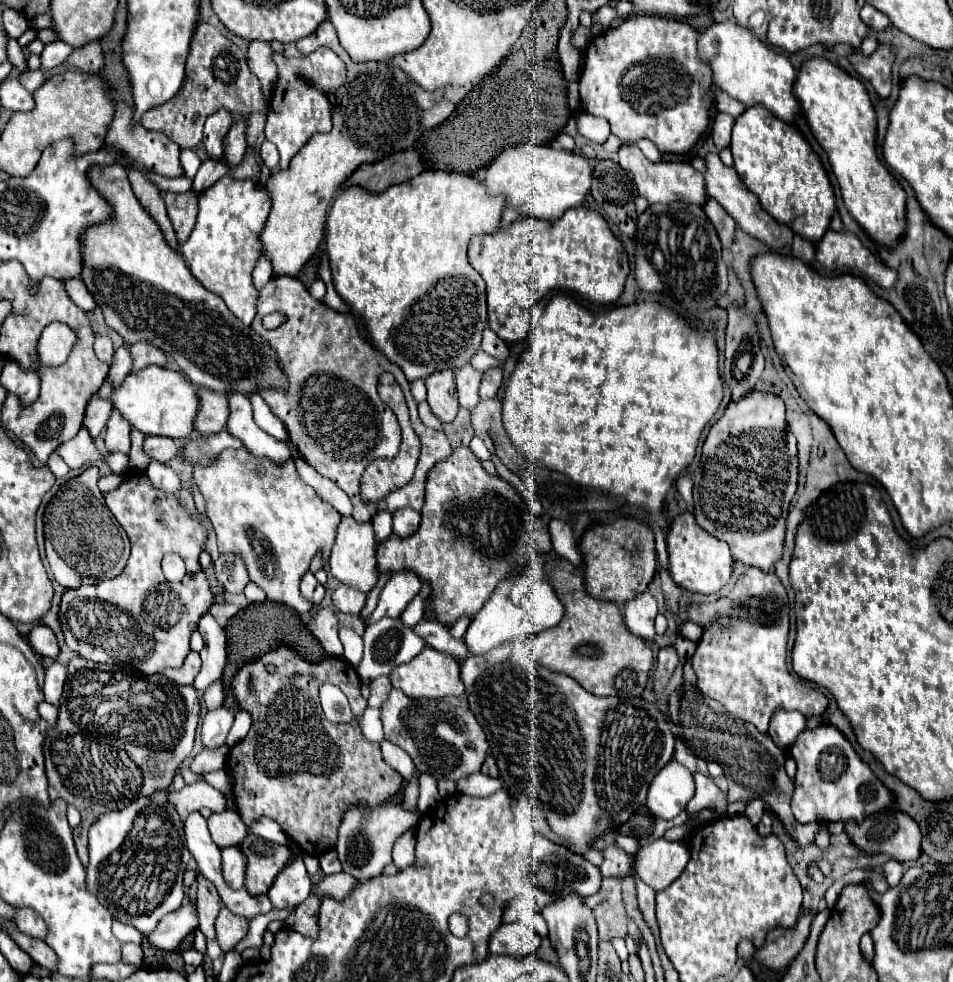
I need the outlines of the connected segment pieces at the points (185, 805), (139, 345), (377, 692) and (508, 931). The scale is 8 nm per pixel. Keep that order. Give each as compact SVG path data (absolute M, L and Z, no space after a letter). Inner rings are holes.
M198 782L192 786L184 786L182 790L170 790L168 800L172 802L174 810L178 812L180 820L186 820L188 814L198 812L200 808L209 808L212 812L222 812L226 808L226 798L216 788Z
M136 342L136 344L130 346L130 352L132 352L132 358L134 358L134 368L132 370L142 370L150 364L166 366L166 354L150 342Z
M388 676L384 678L376 678L372 684L370 684L370 698L368 698L368 706L370 708L380 708L382 702L386 700L388 692L392 690L390 682L388 682Z
M500 924L500 928L490 936L490 954L526 956L540 948L540 936L522 924Z

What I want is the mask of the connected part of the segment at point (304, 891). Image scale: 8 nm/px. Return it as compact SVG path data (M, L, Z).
M292 848L292 860L280 870L274 884L268 890L268 898L272 900L274 908L290 908L304 902L310 894L312 882L308 878L302 854Z

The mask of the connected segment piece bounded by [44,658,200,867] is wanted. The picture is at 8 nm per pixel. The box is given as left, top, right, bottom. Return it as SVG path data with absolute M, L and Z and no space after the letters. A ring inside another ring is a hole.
M84 658L70 660L66 686L60 700L60 716L56 726L46 734L44 758L50 798L60 798L80 810L82 824L74 830L74 844L84 867L88 866L88 828L96 822L96 816L102 816L112 808L124 808L140 796L150 798L156 790L166 790L172 784L178 766L194 748L198 718L200 702L194 686L176 686L162 674L146 676L132 670L130 676L130 672L122 666L96 664Z

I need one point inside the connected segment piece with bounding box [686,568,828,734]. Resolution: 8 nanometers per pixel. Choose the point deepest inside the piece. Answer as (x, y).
(740, 661)

